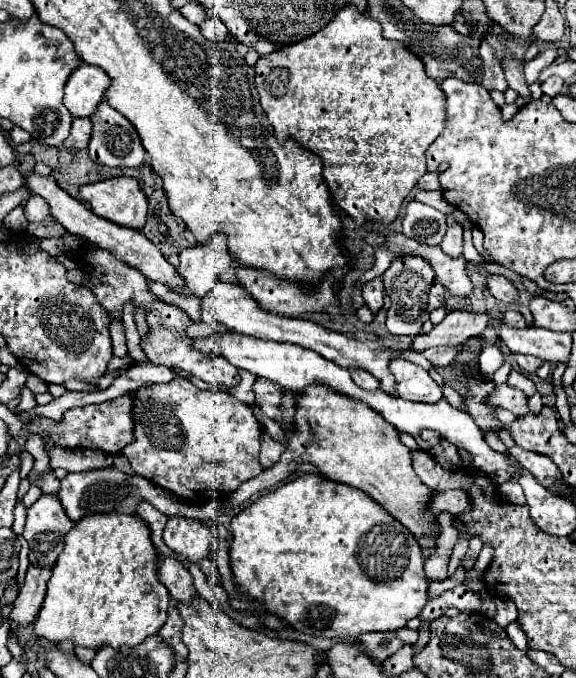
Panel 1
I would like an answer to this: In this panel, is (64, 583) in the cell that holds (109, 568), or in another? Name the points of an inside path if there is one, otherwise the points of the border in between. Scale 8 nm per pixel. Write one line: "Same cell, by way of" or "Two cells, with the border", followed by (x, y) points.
Same cell, by way of (80, 577)

